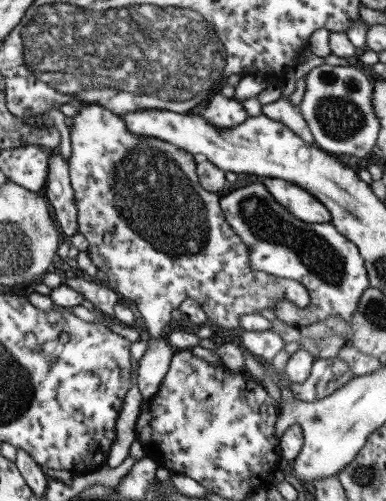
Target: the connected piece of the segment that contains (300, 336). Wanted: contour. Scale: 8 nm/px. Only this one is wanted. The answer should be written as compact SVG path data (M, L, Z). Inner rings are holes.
M338 316L308 326L291 326L280 319L271 324L271 329L283 337L285 343L300 343L314 358L337 358L347 340L347 323Z

